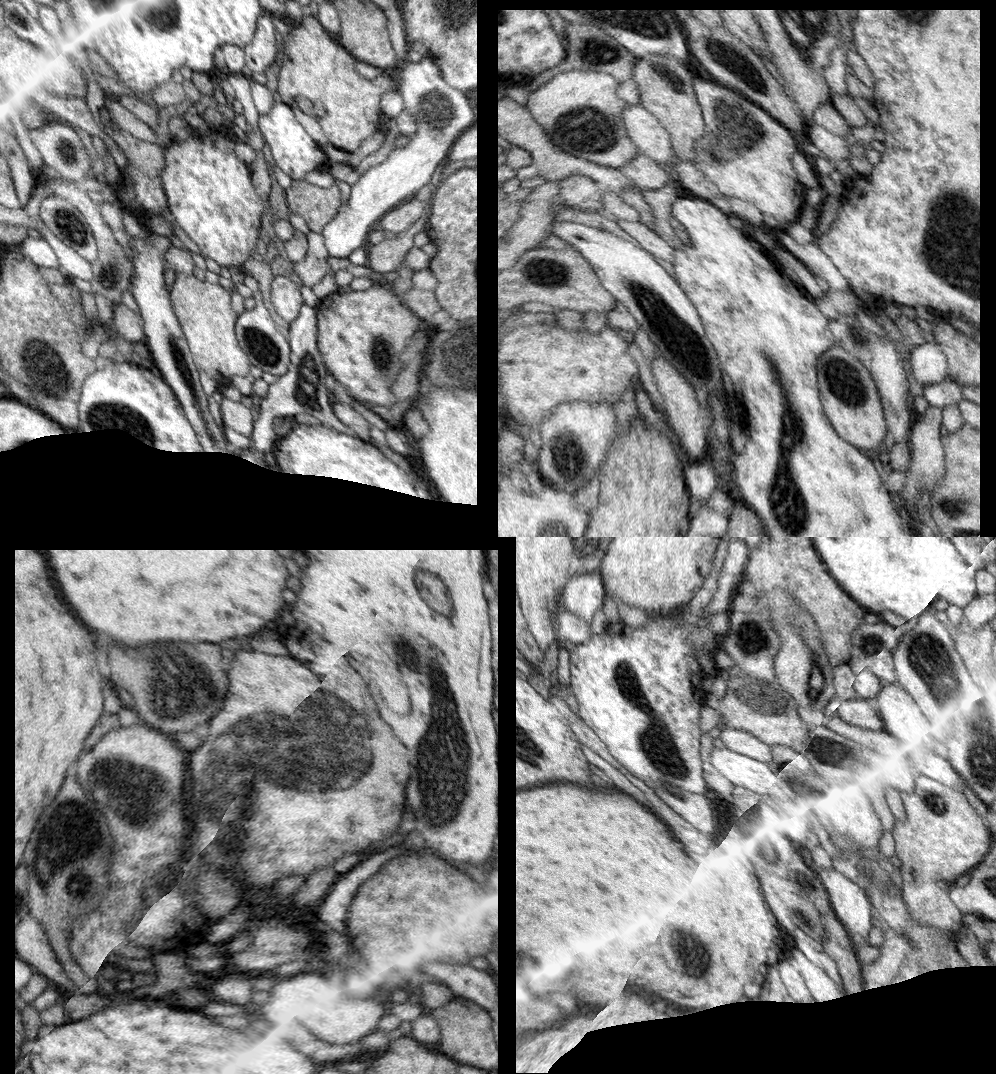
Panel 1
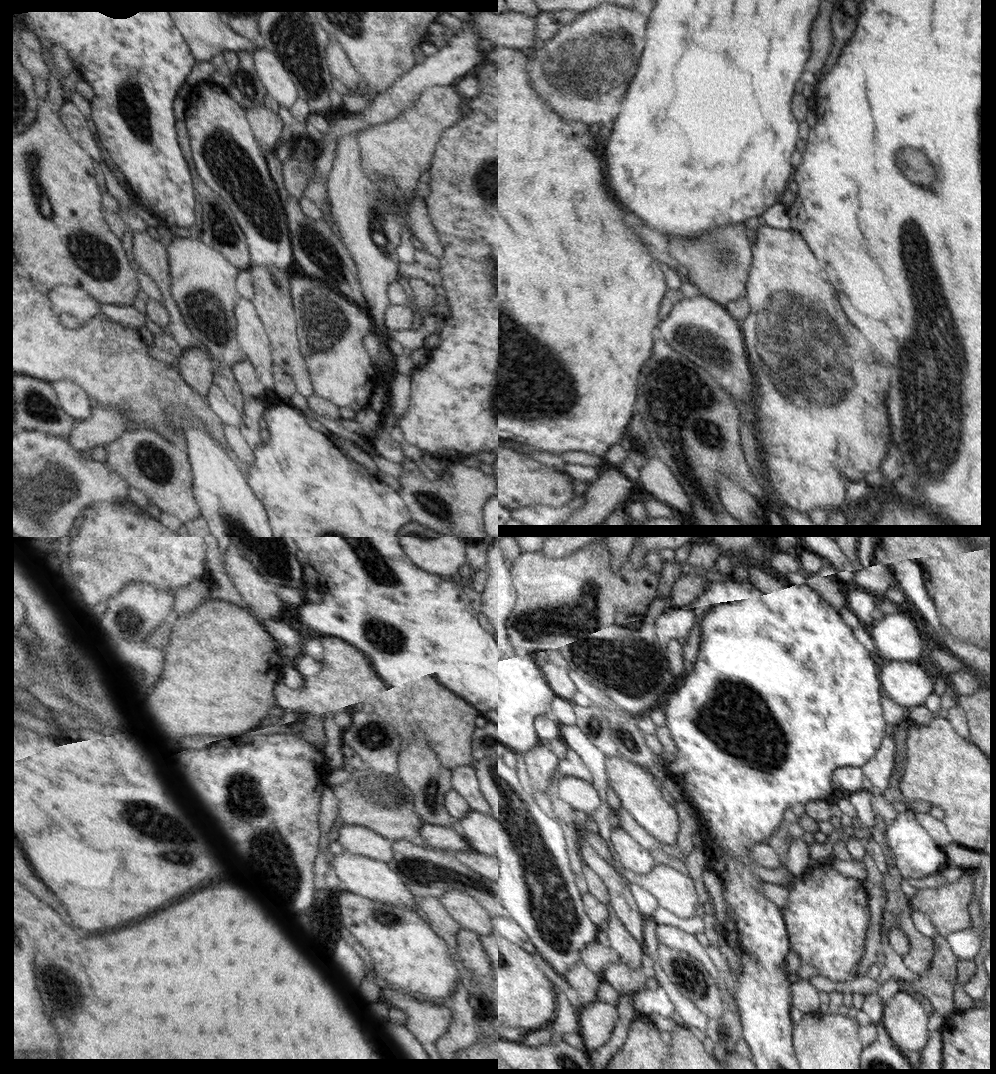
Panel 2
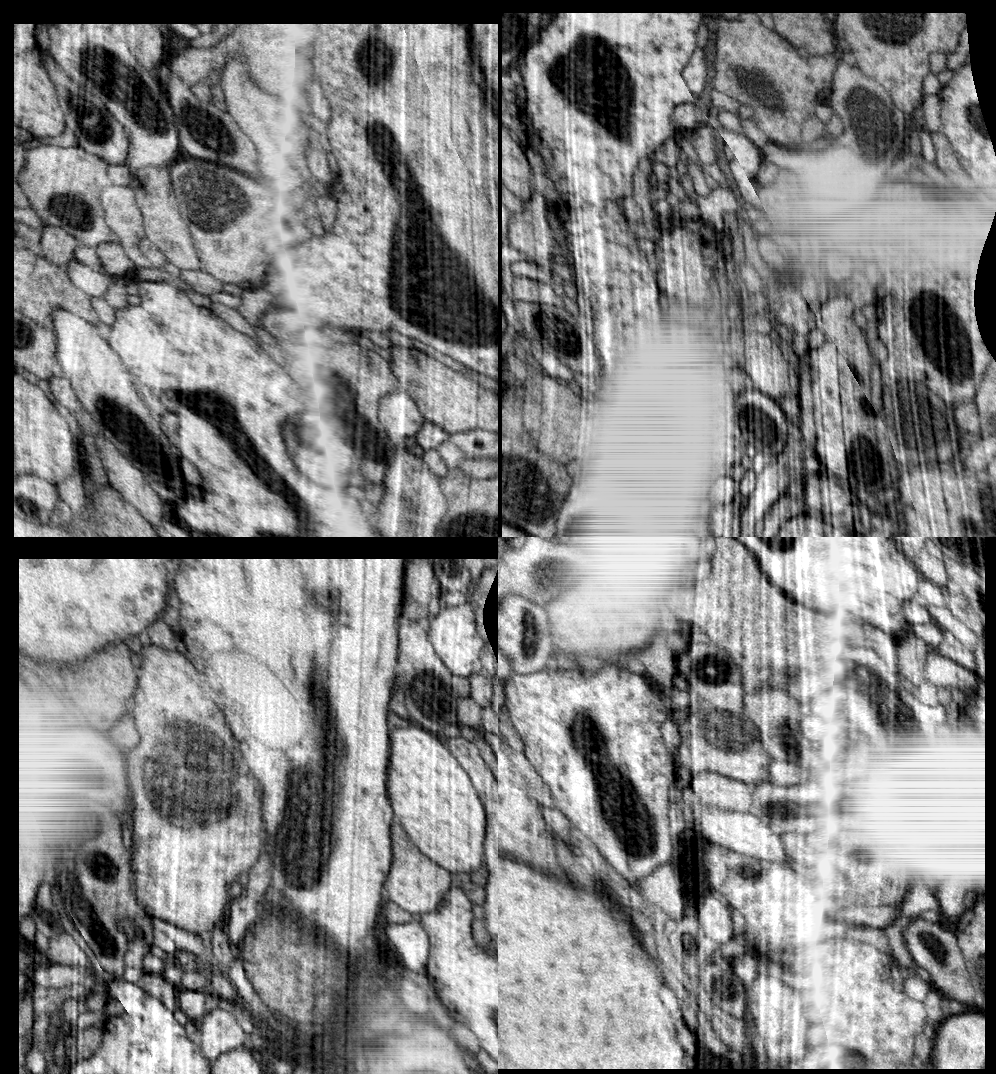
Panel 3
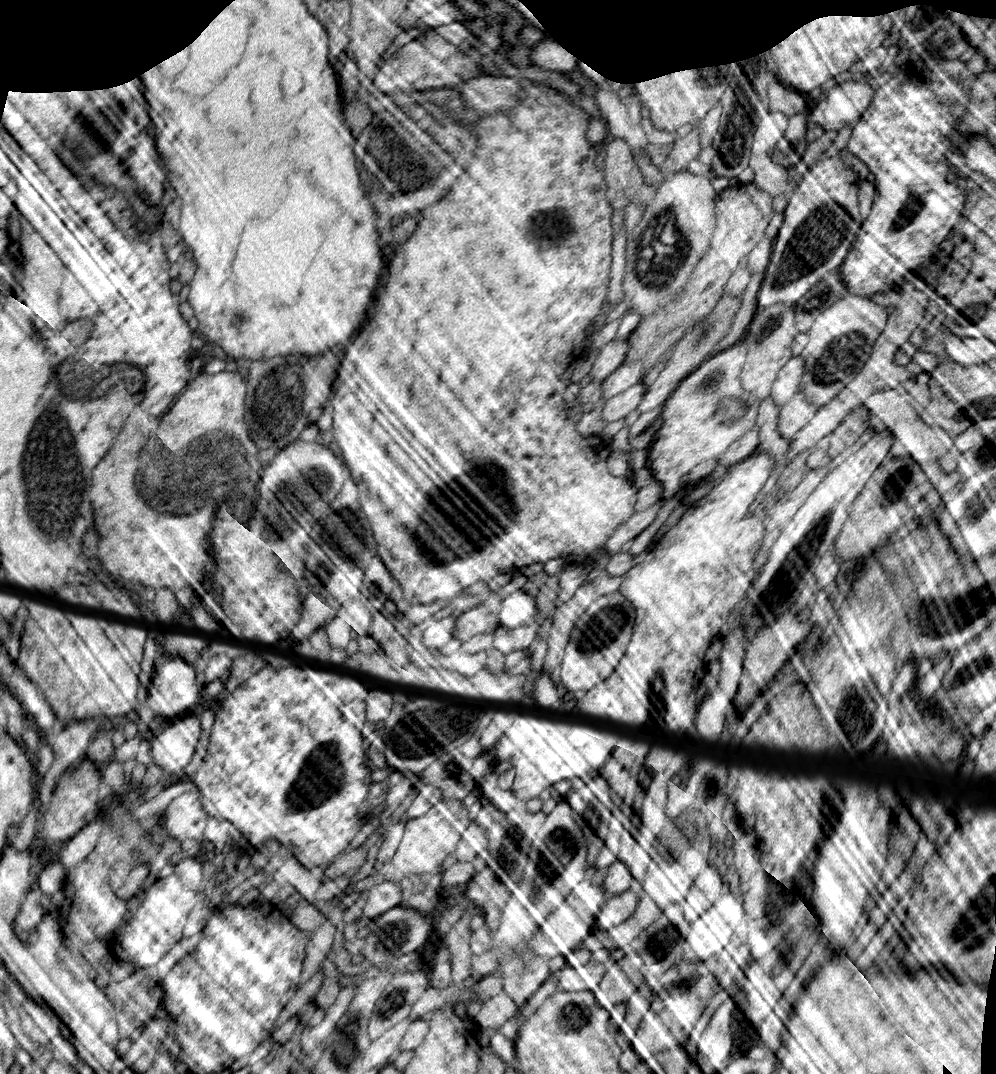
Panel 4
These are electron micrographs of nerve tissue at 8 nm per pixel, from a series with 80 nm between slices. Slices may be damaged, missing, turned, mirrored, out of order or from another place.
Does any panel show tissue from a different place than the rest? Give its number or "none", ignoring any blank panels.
none

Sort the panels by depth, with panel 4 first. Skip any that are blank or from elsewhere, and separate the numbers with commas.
4, 1, 2, 3

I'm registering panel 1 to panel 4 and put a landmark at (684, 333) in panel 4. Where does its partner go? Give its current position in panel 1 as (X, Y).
(771, 77)

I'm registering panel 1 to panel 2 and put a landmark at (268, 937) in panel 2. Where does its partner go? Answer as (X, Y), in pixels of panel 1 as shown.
(618, 839)

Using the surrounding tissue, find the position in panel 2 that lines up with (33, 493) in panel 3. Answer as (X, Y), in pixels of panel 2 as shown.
(143, 610)

